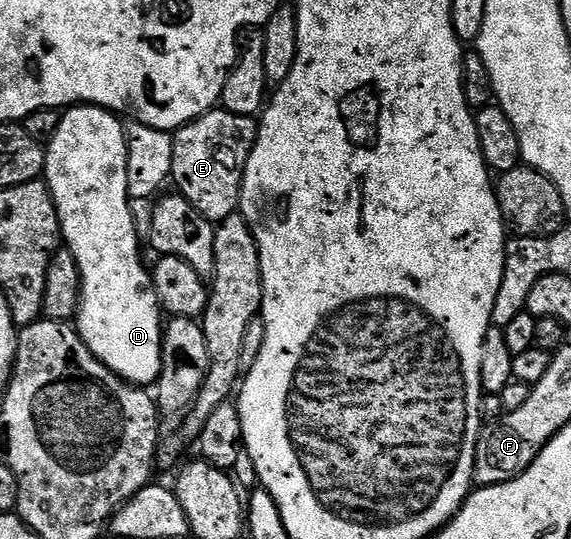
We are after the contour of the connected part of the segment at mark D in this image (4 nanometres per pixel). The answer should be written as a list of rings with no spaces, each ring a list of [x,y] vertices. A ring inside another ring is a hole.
[[[72,106],[60,115],[57,134],[53,134],[45,151],[45,183],[59,211],[61,240],[79,267],[79,337],[87,349],[120,380],[136,386],[154,385],[159,379],[163,361],[165,316],[159,306],[152,273],[148,265],[147,268],[143,265],[143,256],[139,253],[139,232],[135,229],[135,216],[131,213],[133,204],[127,195],[127,133],[124,121],[106,108]]]

